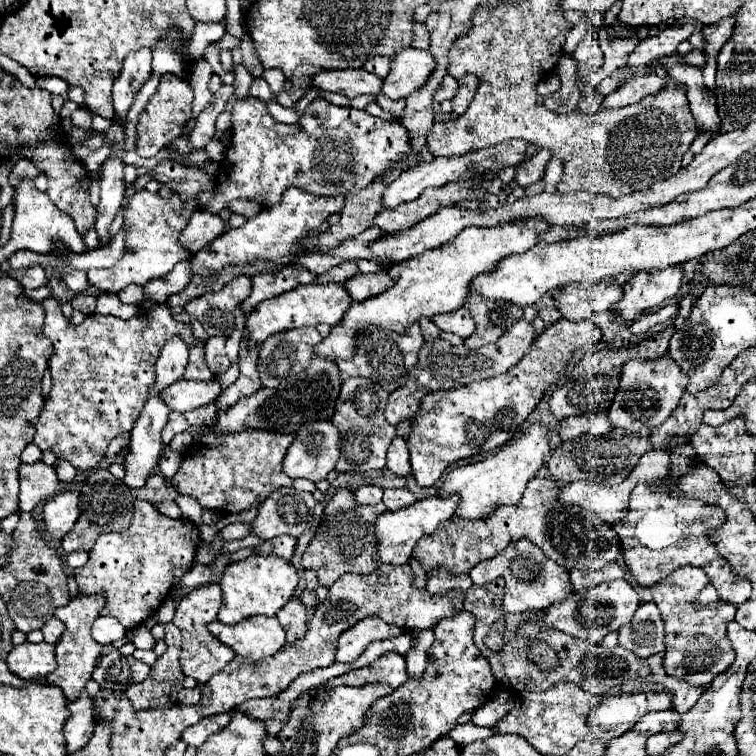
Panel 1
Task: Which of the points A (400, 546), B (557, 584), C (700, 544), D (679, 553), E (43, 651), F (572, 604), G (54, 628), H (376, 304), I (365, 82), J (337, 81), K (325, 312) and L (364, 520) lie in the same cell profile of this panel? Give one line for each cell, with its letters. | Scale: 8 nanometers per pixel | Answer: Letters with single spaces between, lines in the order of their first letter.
A
B
C D
E
F
G
H
I J
K
L

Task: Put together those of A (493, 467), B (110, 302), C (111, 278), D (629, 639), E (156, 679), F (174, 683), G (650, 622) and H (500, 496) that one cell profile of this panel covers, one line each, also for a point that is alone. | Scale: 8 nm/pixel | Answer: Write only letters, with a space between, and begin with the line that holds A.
A H
B
C
D G
E F

